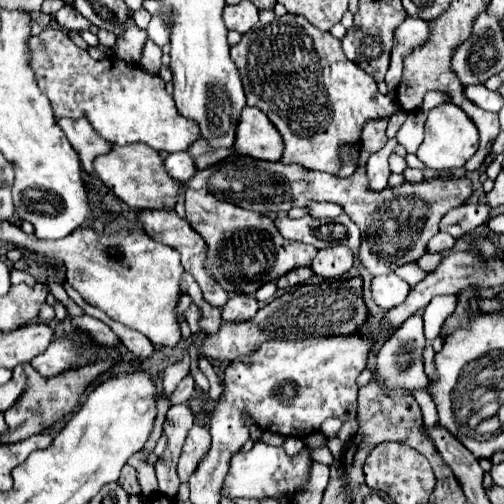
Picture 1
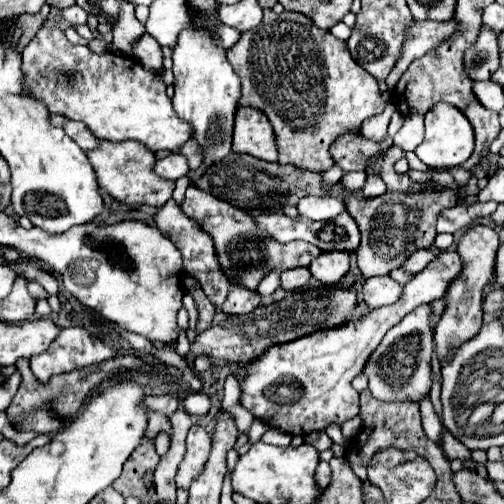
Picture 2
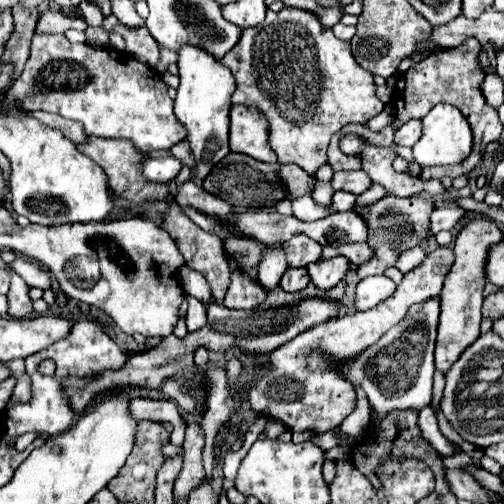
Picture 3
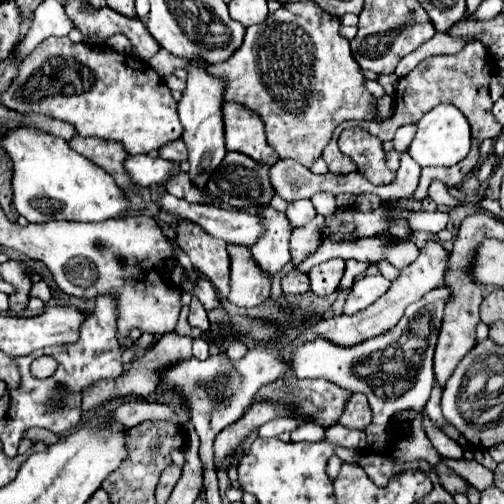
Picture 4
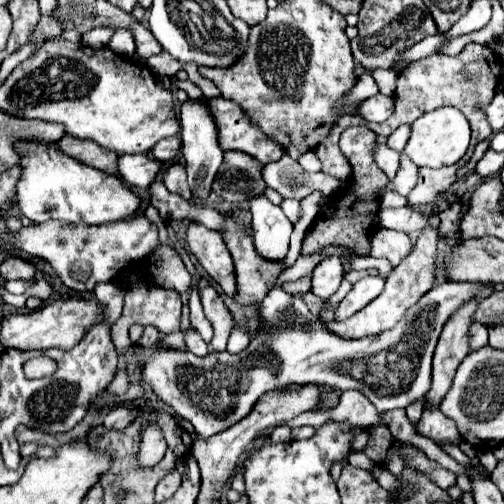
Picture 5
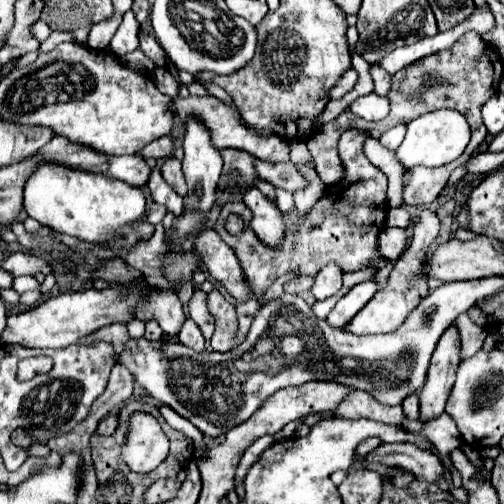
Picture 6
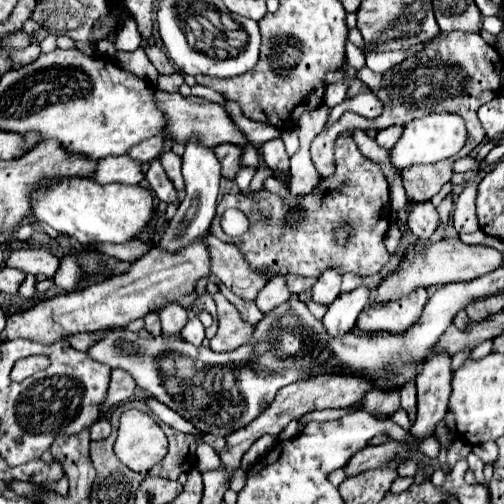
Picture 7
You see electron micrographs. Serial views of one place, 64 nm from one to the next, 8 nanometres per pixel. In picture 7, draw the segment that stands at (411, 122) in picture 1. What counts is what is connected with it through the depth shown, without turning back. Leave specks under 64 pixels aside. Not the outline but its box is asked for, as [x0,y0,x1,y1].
[376,126,402,150]

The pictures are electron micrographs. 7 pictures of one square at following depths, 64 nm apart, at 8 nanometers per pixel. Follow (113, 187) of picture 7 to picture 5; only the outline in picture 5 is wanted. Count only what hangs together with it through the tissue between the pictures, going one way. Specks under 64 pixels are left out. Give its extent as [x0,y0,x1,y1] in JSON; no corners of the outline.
[16,142,140,226]

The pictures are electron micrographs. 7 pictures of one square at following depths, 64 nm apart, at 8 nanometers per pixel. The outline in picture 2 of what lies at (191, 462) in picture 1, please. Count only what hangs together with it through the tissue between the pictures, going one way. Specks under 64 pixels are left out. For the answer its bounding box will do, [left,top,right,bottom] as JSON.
[176,424,212,490]

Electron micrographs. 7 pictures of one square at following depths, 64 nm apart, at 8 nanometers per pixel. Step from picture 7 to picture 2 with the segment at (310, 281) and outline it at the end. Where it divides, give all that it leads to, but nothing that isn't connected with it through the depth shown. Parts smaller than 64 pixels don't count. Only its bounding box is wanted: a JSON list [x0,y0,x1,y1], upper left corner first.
[282,268,310,292]

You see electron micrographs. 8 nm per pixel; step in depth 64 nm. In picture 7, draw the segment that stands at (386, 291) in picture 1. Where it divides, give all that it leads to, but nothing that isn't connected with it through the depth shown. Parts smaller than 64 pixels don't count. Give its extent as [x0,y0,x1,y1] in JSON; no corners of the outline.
[322,286,370,338]

